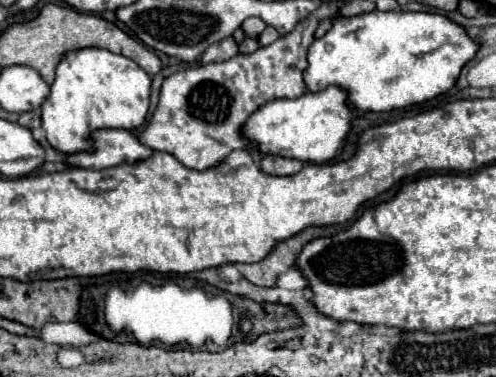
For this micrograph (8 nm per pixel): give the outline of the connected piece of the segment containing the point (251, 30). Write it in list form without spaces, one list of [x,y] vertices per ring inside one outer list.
[[[247,18],[243,24],[241,24],[241,30],[247,38],[257,38],[265,28],[265,22],[261,18]]]

